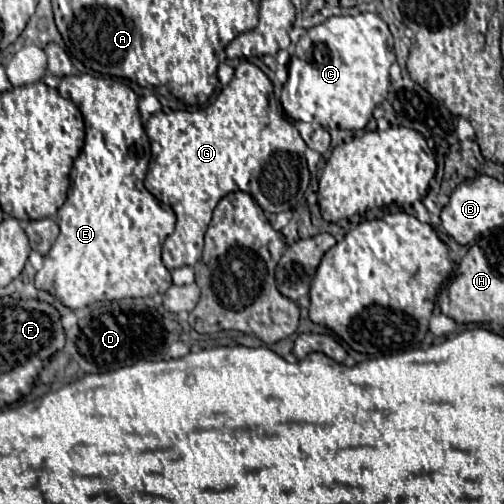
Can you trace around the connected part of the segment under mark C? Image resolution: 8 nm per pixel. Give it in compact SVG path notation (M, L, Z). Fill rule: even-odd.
M376 13L330 17L326 23L308 29L296 43L280 103L308 145L316 127L364 129L374 107L388 95L388 69L394 61L390 29Z

